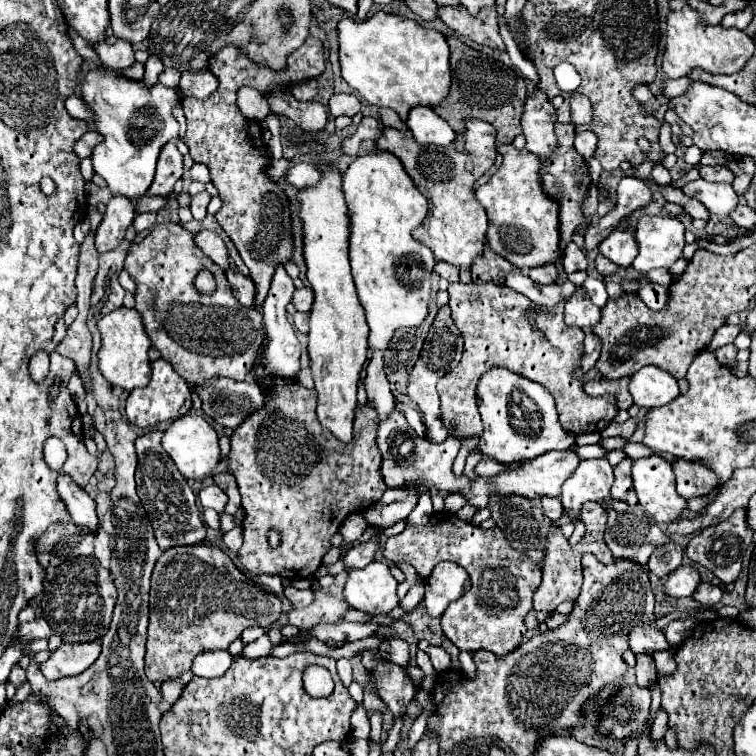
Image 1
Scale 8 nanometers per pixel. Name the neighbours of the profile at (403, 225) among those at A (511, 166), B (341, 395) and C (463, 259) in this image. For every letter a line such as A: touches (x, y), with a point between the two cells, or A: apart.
A: apart
B: touches (350, 266)
C: touches (421, 193)

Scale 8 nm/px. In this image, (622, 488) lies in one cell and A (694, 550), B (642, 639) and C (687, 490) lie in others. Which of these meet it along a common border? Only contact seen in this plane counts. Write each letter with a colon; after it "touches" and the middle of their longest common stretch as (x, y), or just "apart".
A: apart
B: apart
C: apart

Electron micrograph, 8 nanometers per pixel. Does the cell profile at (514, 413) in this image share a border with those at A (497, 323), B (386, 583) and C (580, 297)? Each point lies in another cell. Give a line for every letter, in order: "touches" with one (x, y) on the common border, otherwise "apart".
A: touches (527, 379)
B: apart
C: apart

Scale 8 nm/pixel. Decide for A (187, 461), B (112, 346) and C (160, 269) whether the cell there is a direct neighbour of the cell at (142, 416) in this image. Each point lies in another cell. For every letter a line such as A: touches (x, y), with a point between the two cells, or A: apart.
A: touches (180, 417)
B: touches (147, 382)
C: touches (175, 370)

